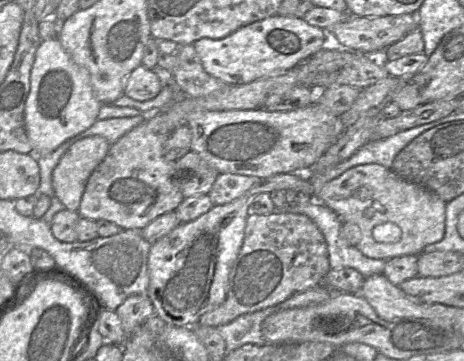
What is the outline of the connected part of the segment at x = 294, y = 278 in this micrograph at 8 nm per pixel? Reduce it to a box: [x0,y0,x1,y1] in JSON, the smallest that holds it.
[198,210,329,328]

